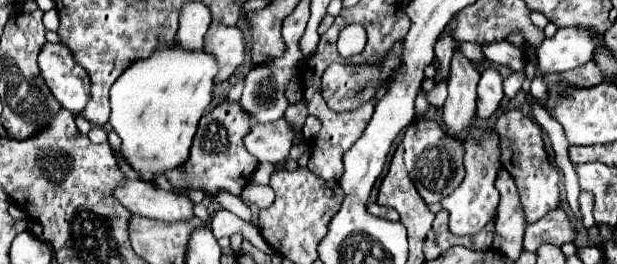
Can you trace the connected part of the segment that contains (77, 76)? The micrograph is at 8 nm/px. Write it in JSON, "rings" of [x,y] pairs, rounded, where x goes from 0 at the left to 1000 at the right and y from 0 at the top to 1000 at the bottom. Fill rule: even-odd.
{"rings":[[[75,163],[65,193],[62,246],[88,367],[100,405],[126,436],[146,383],[146,299],[139,299],[136,254],[120,239],[120,208],[100,163]]]}

